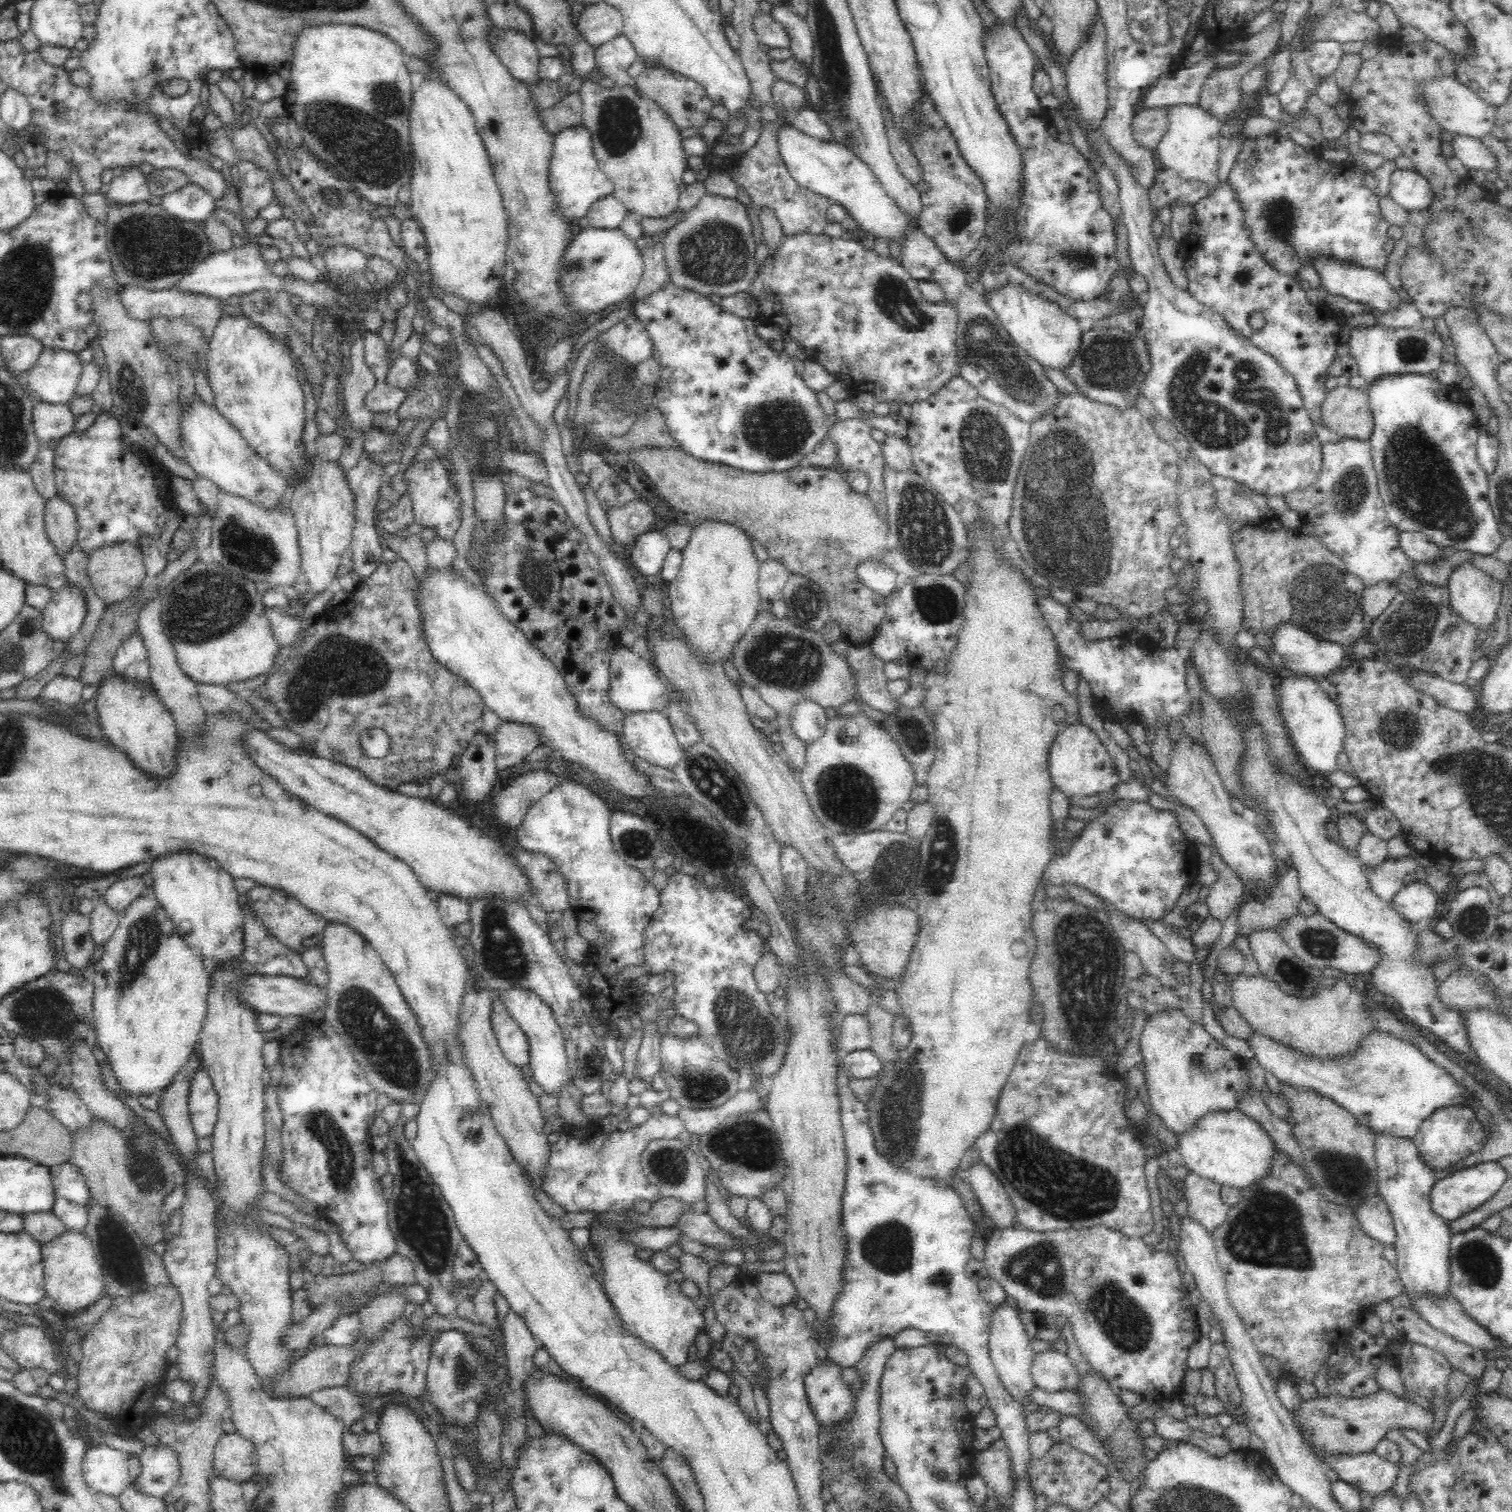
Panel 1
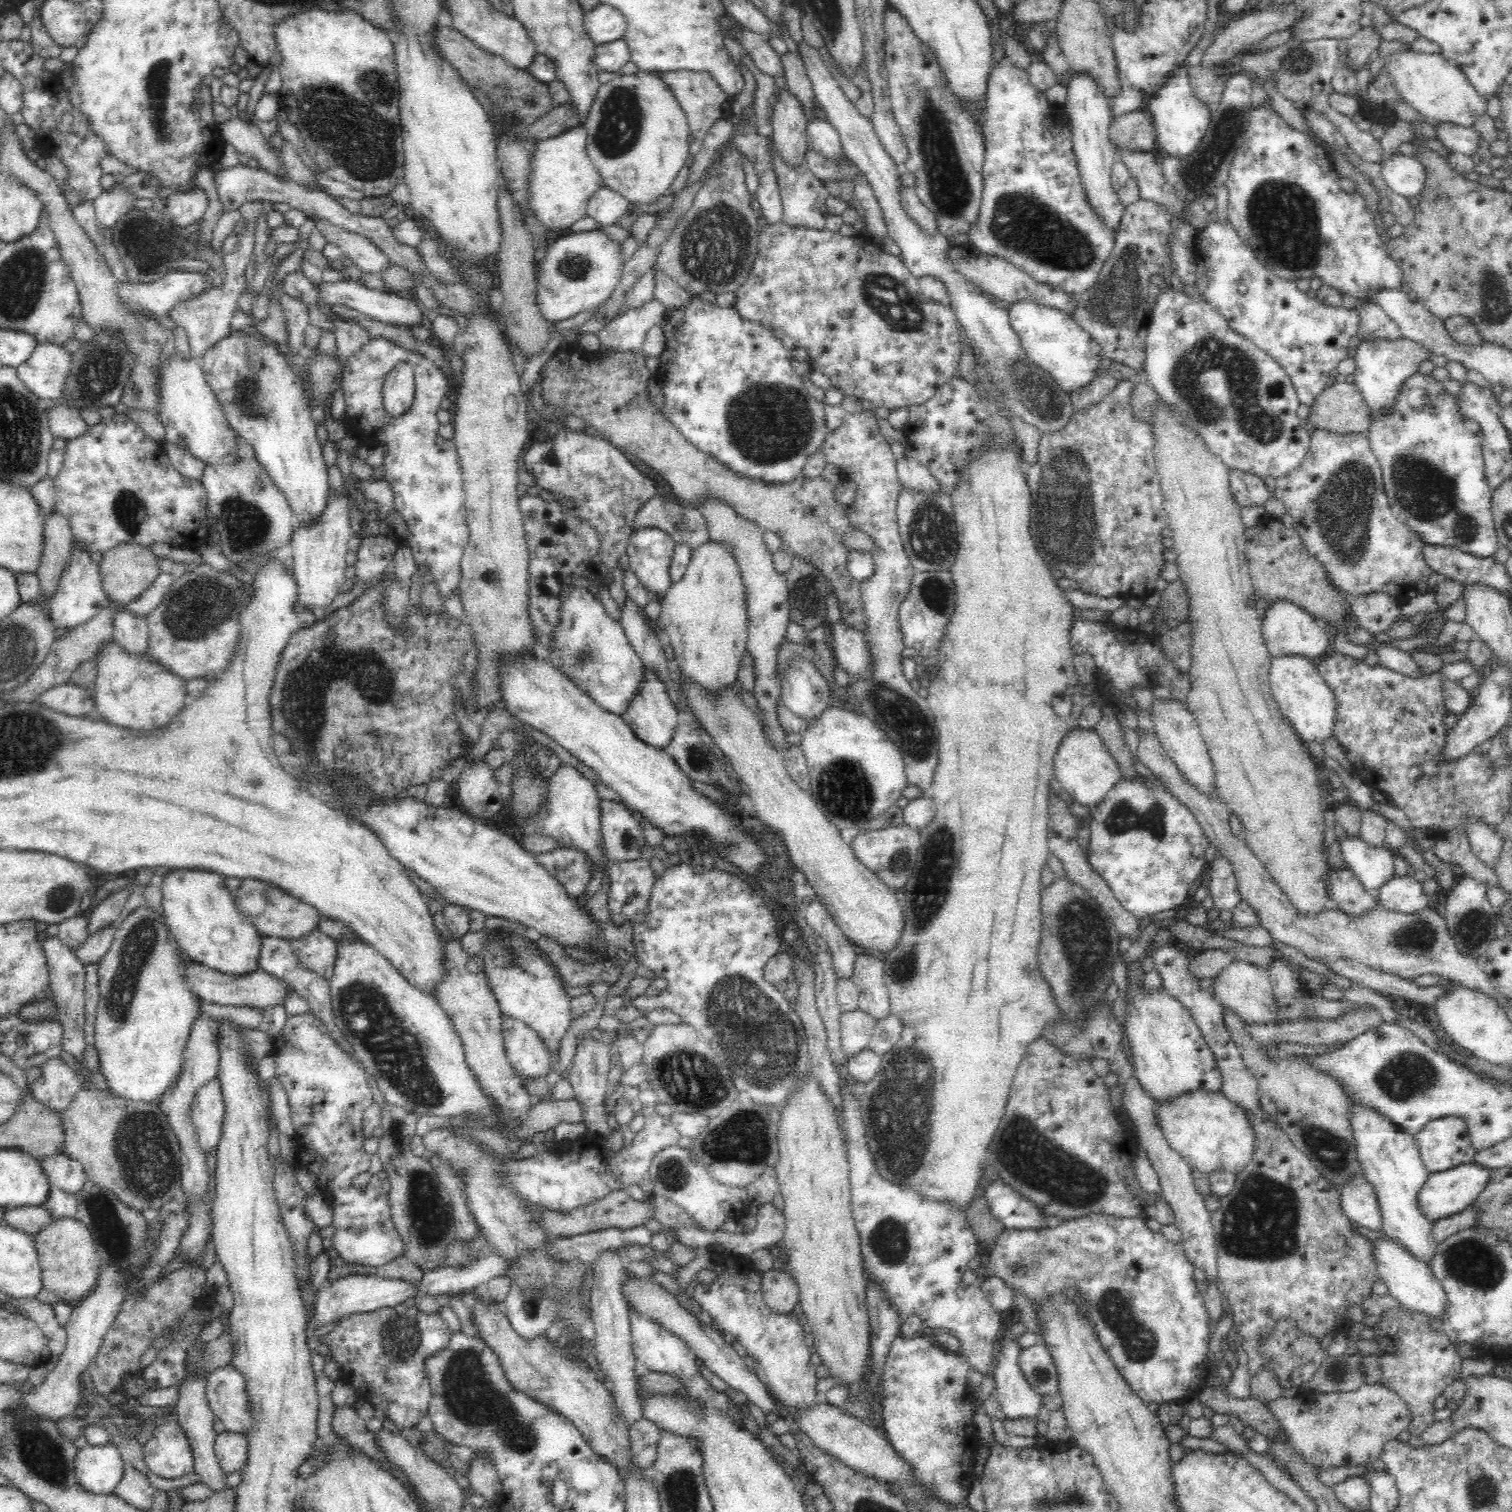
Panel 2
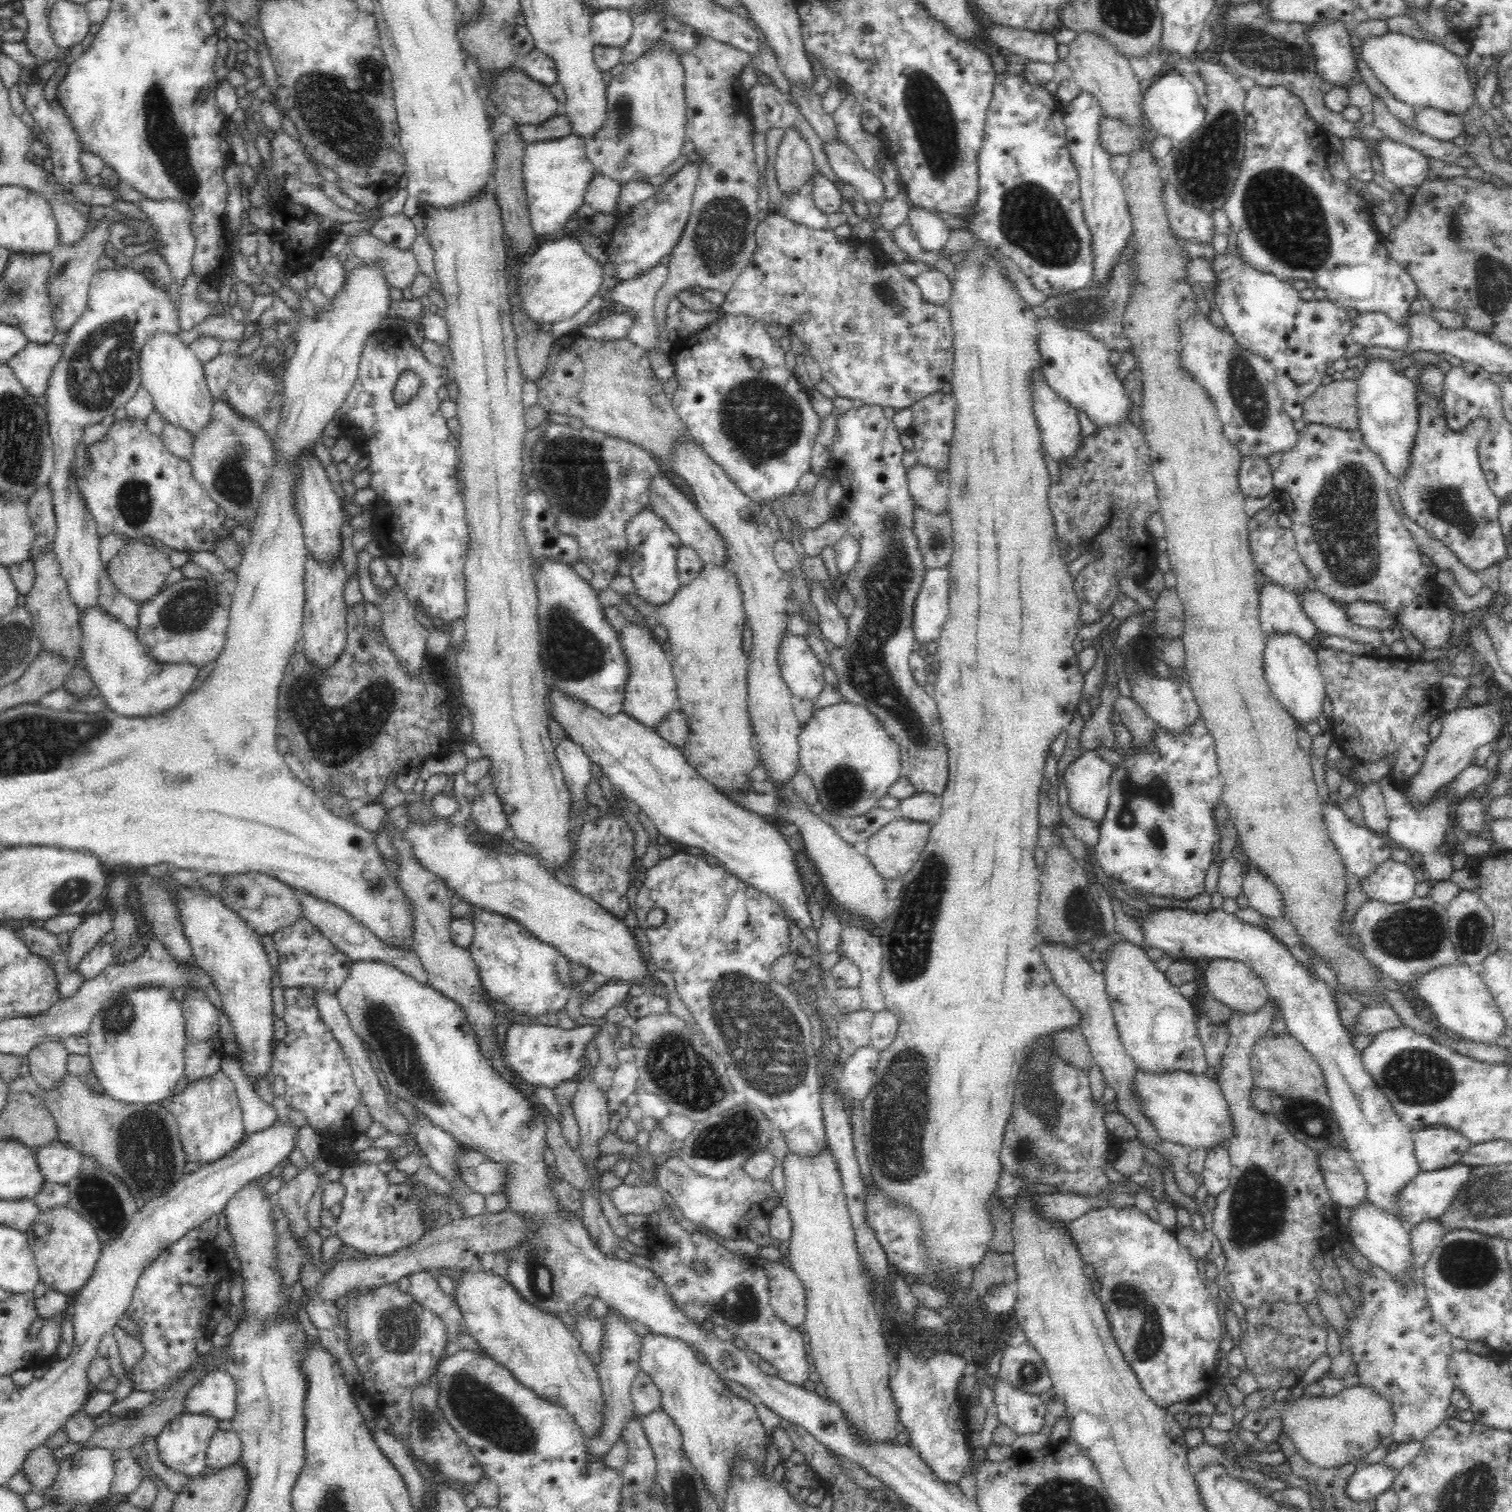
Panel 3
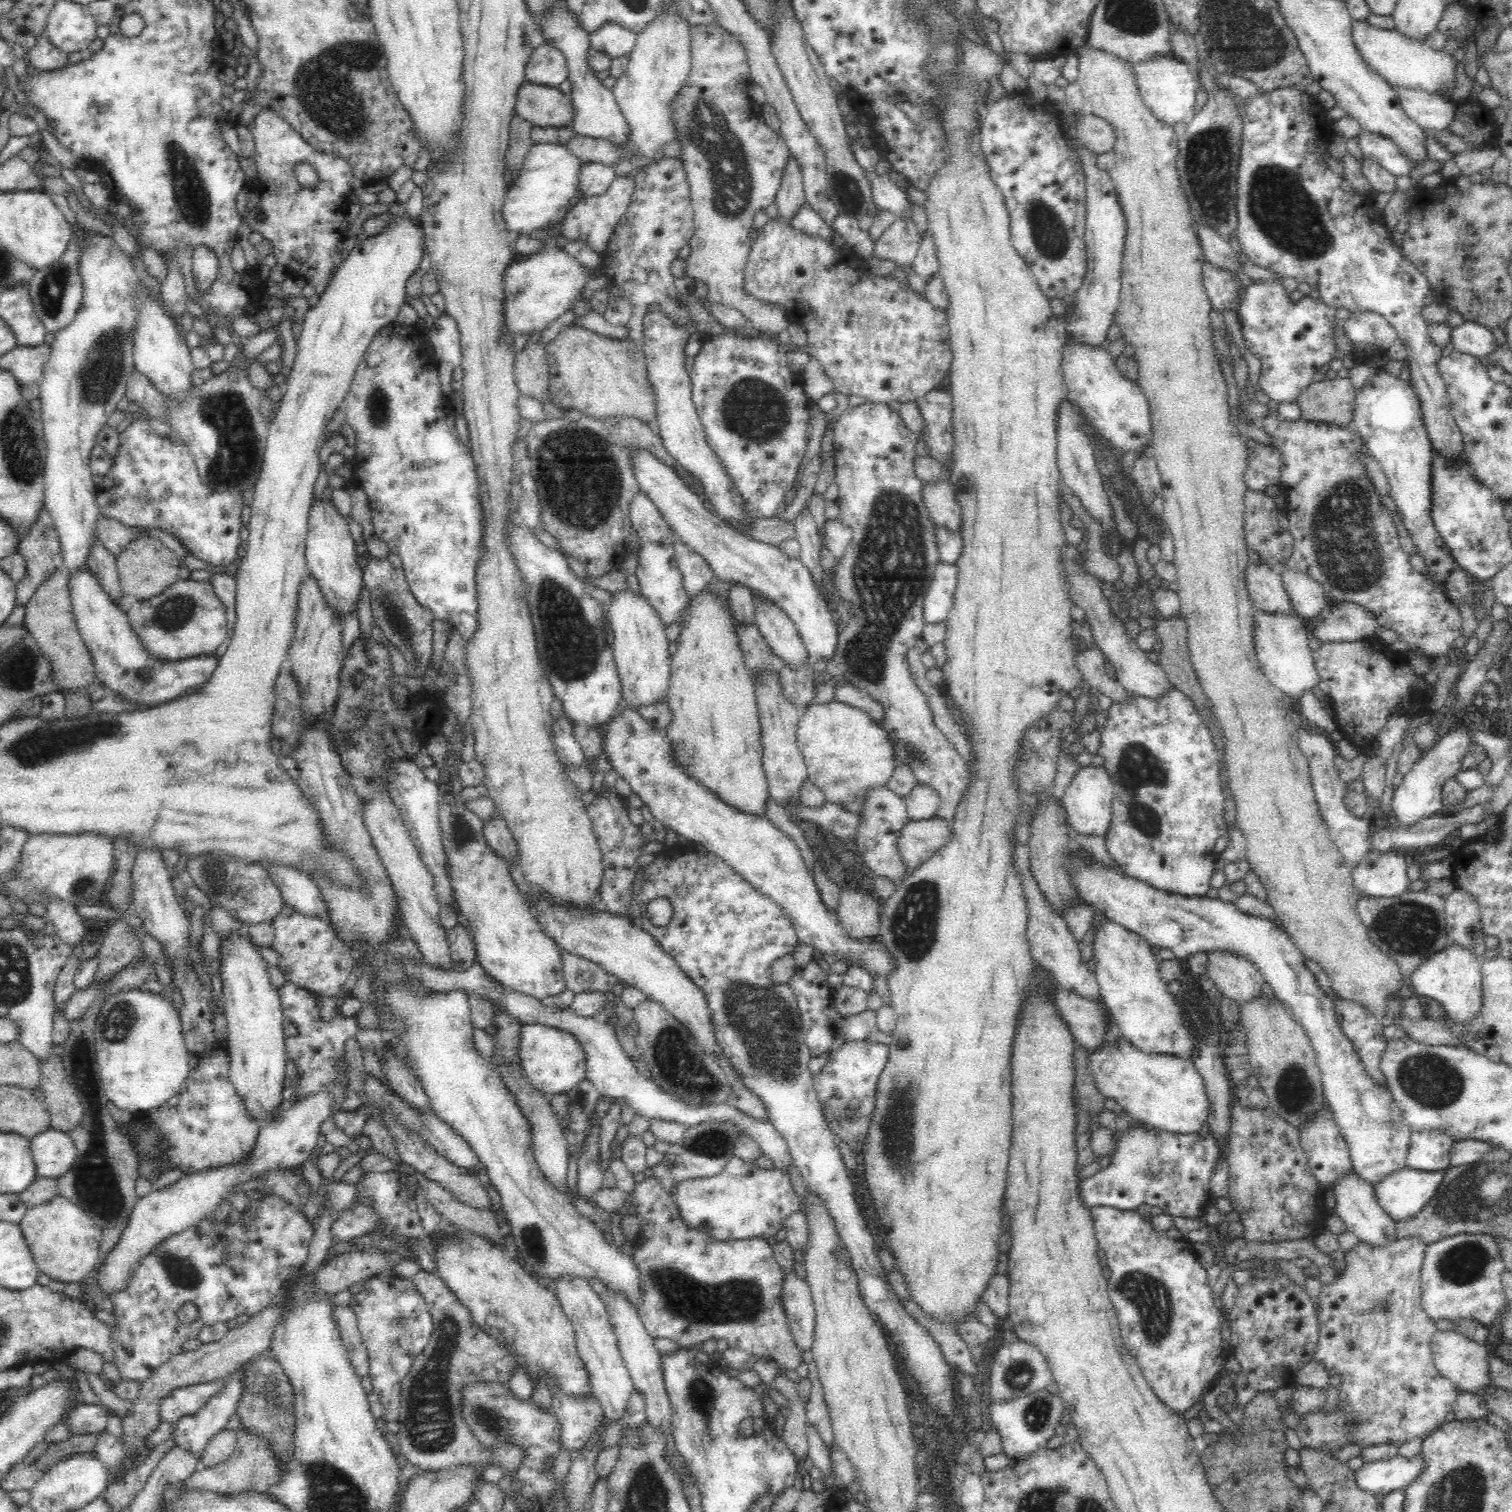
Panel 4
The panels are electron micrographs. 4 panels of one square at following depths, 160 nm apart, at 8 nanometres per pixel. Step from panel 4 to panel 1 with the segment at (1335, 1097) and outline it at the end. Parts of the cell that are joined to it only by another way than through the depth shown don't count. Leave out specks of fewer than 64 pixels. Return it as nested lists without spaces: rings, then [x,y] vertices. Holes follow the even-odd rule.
[[[1382,1133],[1374,1135],[1379,1195],[1392,1213],[1396,1229],[1398,1262],[1395,1270],[1403,1287],[1401,1295],[1412,1300],[1450,1296],[1450,1244],[1454,1232],[1450,1231],[1450,1221],[1438,1217],[1431,1206],[1430,1195],[1436,1177],[1422,1163],[1412,1139]]]

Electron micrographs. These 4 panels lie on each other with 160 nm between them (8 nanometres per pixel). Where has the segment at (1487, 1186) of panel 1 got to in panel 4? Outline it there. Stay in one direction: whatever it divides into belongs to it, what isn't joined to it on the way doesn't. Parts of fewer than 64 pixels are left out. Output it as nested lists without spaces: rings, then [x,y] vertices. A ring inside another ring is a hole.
[[[1399,1169],[1379,1178],[1373,1186],[1378,1204],[1396,1223],[1411,1220],[1435,1197],[1443,1171]]]

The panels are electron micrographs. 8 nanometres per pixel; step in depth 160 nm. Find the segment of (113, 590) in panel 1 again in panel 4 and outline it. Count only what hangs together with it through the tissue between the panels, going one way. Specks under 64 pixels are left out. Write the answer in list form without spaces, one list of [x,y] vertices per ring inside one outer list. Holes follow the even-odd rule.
[[[139,536],[116,556],[119,585],[123,594],[130,600],[146,600],[164,592],[179,579],[179,558],[156,537]]]

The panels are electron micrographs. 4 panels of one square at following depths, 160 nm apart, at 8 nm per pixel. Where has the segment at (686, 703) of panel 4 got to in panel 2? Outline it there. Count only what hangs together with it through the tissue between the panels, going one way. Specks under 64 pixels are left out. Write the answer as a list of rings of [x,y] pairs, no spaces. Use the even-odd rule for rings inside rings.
[[[709,539],[695,548],[690,556],[690,562],[678,582],[671,583],[668,591],[662,597],[661,613],[655,624],[664,628],[670,636],[674,659],[679,664],[681,672],[688,678],[695,680],[710,694],[732,686],[740,671],[744,653],[747,651],[748,613],[746,606],[746,587],[742,580],[741,568],[727,544]]]

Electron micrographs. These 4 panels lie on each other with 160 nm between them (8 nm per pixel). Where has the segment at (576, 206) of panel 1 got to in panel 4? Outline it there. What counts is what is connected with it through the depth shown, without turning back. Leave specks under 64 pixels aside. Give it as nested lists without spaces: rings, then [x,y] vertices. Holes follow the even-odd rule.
[[[534,143],[519,177],[504,192],[502,214],[509,232],[513,236],[528,235],[550,225],[562,208],[568,209],[568,202],[579,191],[579,170],[583,164],[564,144]]]

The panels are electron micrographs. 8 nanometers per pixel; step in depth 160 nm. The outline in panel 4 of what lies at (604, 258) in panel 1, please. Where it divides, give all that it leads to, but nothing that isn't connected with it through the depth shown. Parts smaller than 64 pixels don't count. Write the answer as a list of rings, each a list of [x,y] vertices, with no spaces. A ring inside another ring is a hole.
[[[563,248],[534,253],[526,260],[511,264],[503,277],[505,333],[516,330],[529,336],[537,331],[543,332],[558,319],[566,319],[590,278],[587,266],[578,263]]]

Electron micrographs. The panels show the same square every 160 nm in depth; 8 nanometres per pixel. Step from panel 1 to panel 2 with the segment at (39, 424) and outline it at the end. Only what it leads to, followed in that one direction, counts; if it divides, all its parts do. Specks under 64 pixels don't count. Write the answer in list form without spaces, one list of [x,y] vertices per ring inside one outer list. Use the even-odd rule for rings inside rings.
[[[60,401],[50,406],[45,404],[44,413],[54,438],[72,439],[86,432],[88,428],[77,410],[72,410],[70,406]]]

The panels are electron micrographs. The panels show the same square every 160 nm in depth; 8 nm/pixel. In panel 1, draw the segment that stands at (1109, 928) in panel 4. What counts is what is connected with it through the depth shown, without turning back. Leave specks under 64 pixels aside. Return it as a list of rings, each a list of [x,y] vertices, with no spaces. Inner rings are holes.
[[[1170,1009],[1148,1020],[1144,1024],[1139,1045],[1152,1110],[1160,1117],[1166,1128],[1178,1136],[1191,1131],[1204,1115],[1238,1109],[1239,1100],[1252,1089],[1248,1070],[1242,1066],[1242,1061],[1207,1033],[1204,1026],[1186,1019],[1181,1009]]]

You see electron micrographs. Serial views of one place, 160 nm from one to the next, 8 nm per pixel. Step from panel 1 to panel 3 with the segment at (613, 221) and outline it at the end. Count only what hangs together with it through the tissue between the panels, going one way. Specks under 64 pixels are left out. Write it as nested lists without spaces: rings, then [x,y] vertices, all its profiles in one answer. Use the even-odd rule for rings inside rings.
[[[597,172],[586,189],[585,203],[589,204],[598,214],[613,214],[620,189],[620,183]]]

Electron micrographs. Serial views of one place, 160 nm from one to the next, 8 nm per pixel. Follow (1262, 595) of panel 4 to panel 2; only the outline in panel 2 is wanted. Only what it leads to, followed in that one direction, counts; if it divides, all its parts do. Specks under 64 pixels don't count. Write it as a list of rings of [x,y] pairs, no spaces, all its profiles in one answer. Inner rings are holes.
[[[1277,600],[1269,605],[1261,622],[1261,631],[1272,657],[1302,655],[1313,661],[1314,658],[1324,658],[1334,652],[1333,635],[1328,627],[1321,620],[1314,619],[1308,612],[1286,600]]]

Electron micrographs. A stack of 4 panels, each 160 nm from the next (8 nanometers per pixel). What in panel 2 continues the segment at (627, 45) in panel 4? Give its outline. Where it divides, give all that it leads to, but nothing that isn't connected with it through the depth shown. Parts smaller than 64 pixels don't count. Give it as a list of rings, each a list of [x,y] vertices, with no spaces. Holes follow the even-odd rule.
[[[602,2],[584,12],[583,25],[597,46],[623,38],[626,32],[626,18],[622,12]]]

